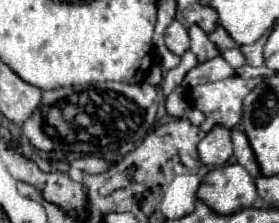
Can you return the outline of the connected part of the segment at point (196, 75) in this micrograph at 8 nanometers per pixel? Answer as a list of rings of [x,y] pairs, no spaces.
[[[217,55],[215,59],[209,59],[209,61],[197,65],[195,69],[191,69],[185,77],[185,85],[195,87],[195,85],[207,83],[207,81],[221,81],[225,77],[231,77],[233,73],[235,73],[235,69],[221,55]]]

